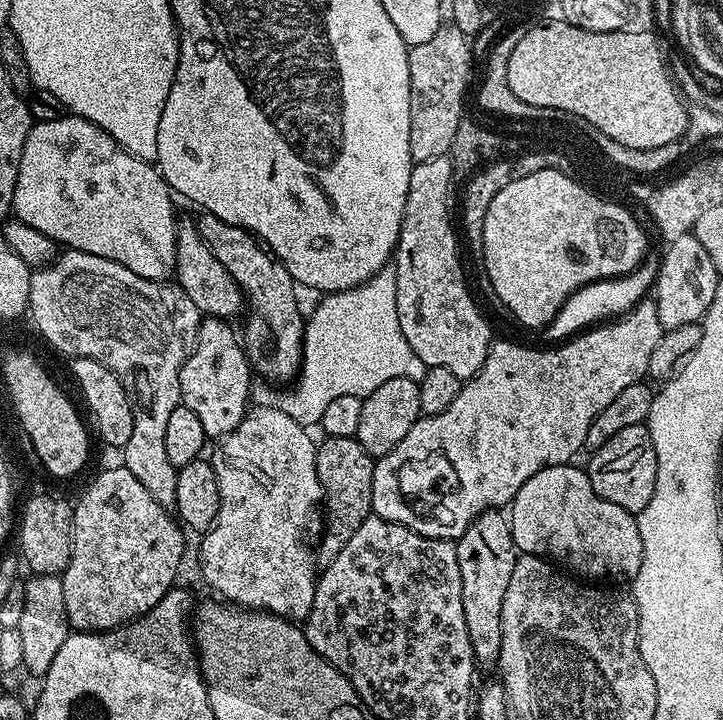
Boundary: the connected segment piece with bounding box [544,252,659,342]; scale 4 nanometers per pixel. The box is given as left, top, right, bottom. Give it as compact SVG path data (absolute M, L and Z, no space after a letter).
M650 252L645 255L639 267L623 276L585 284L567 299L555 318L548 324L544 330L544 335L550 339L547 341L560 342L569 339L592 325L623 315L651 291L658 268L659 255Z

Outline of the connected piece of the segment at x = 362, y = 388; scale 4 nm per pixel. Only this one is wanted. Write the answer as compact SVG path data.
M385 266L365 284L345 292L329 292L319 299L320 305L312 316L310 312L304 326L304 353L294 383L285 387L277 400L277 389L271 383L253 383L250 396L259 407L277 407L290 414L294 422L316 426L334 398L345 394L366 397L390 378L421 380L426 366L410 350L410 342L406 342L406 334L398 326L395 267Z

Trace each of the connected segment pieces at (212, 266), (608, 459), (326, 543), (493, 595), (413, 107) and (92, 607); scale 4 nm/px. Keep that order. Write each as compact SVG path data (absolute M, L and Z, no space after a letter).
M192 218L190 220L181 219L176 226L174 280L188 295L190 302L194 302L194 306L198 306L198 310L204 316L232 318L239 308L245 307L246 297L241 292L238 282L234 282L230 270L226 270L226 266L222 266L222 262L218 262L218 258L214 258L210 246L206 246L202 234L198 234L196 220Z
M647 423L626 426L626 430L614 434L606 446L595 449L591 456L592 461L586 464L586 471L597 494L606 498L606 502L614 502L614 506L622 506L622 510L639 514L654 495L656 481L654 442L648 433Z
M330 436L316 445L316 469L320 485L324 488L324 513L321 540L318 540L315 554L317 565L325 569L334 562L334 558L338 558L338 550L350 542L350 534L362 526L365 518L373 515L374 457L356 441L355 436Z
M500 510L484 512L470 522L455 545L458 570L462 570L462 611L466 613L472 653L481 669L495 669L502 650L502 598L506 598L506 586L510 586L518 555L509 517Z
M450 22L441 23L439 30L433 34L427 42L418 42L411 45L408 50L408 61L410 62L410 154L413 161L419 162L429 160L430 158L438 158L439 156L448 156L451 150L451 143L454 141L454 134L457 133L461 120L465 119L464 112L464 95L468 92L468 79L472 76L472 48L469 37L462 34L462 30L458 30L458 26L454 26Z
M123 466L100 472L72 509L72 553L62 573L62 594L66 598L69 629L78 632L109 632L143 612L150 611L177 583L180 555L184 552L185 529L169 509L162 507L134 474Z

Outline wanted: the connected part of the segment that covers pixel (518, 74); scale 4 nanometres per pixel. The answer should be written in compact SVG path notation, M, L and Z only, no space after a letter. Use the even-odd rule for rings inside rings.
M560 22L556 28L540 28L532 32L532 36L528 36L520 48L516 48L506 82L522 102L577 115L622 146L633 147L634 150L652 150L654 147L665 146L678 139L676 131L686 127L685 101L677 89L677 83L669 71L666 53L660 49L655 34L632 31L591 32L569 24L560 28ZM632 116L640 127L637 132L628 128L632 124Z

